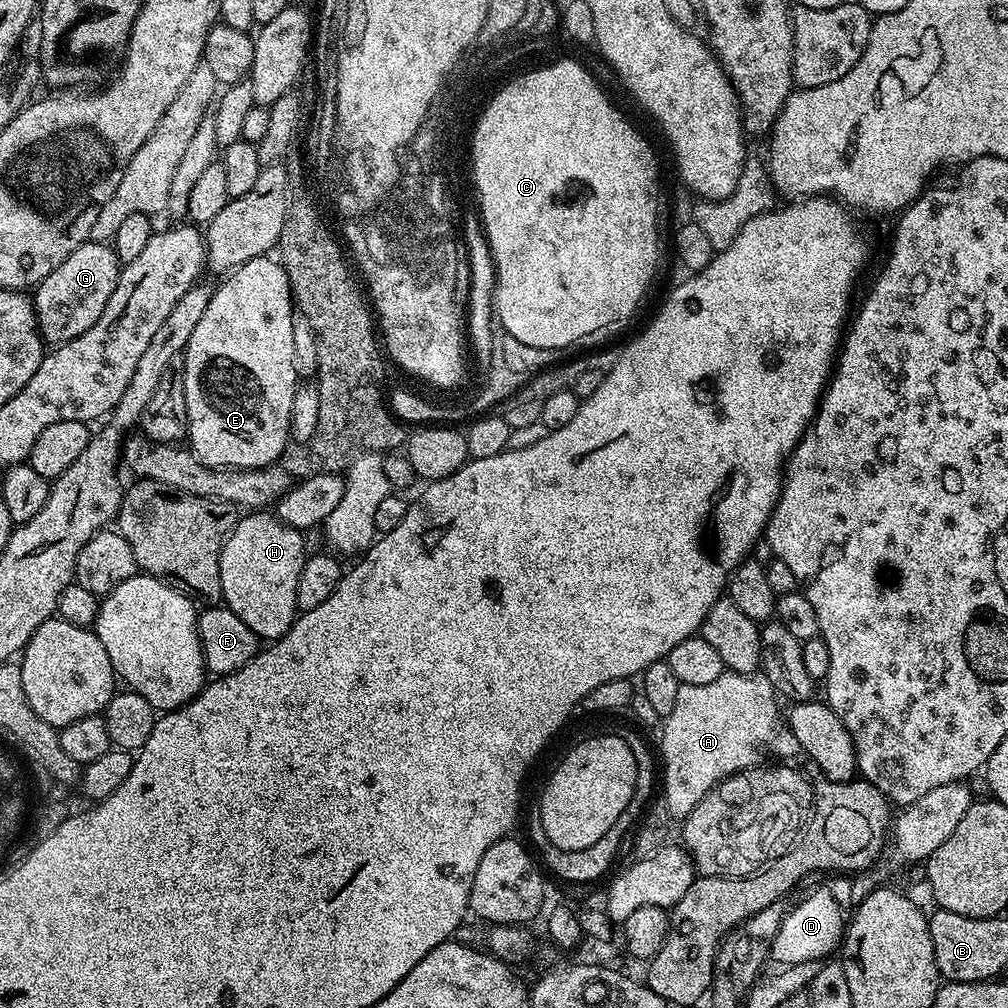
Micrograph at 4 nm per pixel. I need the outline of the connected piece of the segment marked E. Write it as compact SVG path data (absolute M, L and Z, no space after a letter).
M271 255L259 256L246 262L241 268L234 268L223 277L219 285L215 285L210 306L206 306L206 314L194 326L194 334L190 334L190 342L185 346L182 359L184 362L184 389L186 390L186 414L188 415L187 443L192 453L207 468L266 468L277 463L276 460L290 444L292 434L292 411L294 410L294 394L298 387L296 374L296 358L294 356L294 297L292 287L284 265Z

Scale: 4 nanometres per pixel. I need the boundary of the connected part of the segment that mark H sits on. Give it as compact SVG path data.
M252 510L237 519L220 555L223 603L254 630L261 641L278 640L296 621L298 578L306 559L305 533L283 524L268 510Z

